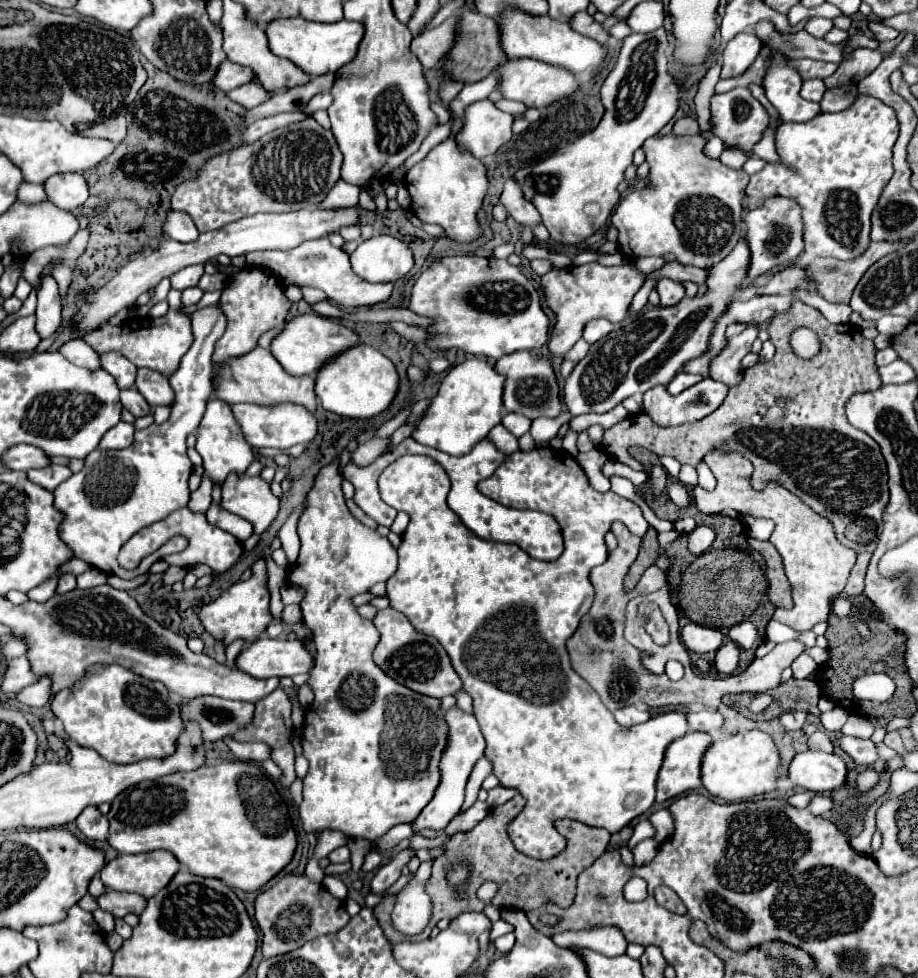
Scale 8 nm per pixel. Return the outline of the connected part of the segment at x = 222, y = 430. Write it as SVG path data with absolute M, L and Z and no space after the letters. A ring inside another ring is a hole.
M209 399L207 401L207 411L205 411L203 421L201 421L199 429L197 429L197 445L195 445L195 449L203 457L205 473L213 479L213 483L223 483L225 477L231 471L243 473L249 467L249 463L253 461L253 449L245 441L241 425L233 417L229 403L221 401L221 399Z

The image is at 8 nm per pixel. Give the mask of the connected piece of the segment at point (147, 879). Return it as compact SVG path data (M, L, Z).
M169 851L119 855L103 867L101 881L113 891L131 891L149 899L173 879L179 867Z

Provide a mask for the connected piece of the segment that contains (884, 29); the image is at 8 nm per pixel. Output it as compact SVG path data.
M869 21L869 29L871 33L875 35L875 39L881 43L881 41L893 41L897 37L897 31L879 23L879 21Z

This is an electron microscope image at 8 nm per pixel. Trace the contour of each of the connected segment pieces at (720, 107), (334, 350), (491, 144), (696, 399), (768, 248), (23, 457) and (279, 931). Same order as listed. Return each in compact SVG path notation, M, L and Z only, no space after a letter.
M735 87L727 93L711 97L711 133L725 143L725 149L739 149L747 157L755 157L753 145L761 141L765 129L769 127L767 109L751 95L747 87Z
M307 313L307 315L297 315L291 321L287 321L281 329L279 335L273 337L271 341L271 355L289 371L291 375L309 375L315 373L325 361L335 357L337 353L349 349L349 345L357 345L359 337L345 325L321 317L317 313Z
M483 99L465 109L463 127L455 133L455 143L461 151L483 159L511 139L511 125L513 115L499 111L491 101Z
M703 379L701 383L685 389L679 395L669 395L665 387L653 387L643 395L643 411L661 427L673 427L673 425L683 425L683 423L695 423L707 415L711 415L727 397L729 387L725 383L713 381L713 379Z
M773 195L771 199L765 199L759 207L749 211L745 217L747 221L747 243L751 249L751 267L749 267L749 279L755 279L775 267L787 265L789 261L797 259L803 253L803 209L797 205L795 199Z
M13 445L1 455L3 469L13 469L13 471L27 471L33 467L45 467L47 455L33 447L33 445Z
M287 875L255 899L255 919L263 931L263 957L275 957L303 947L307 941L341 931L349 923L345 903L329 895L323 885L311 883L305 875Z

